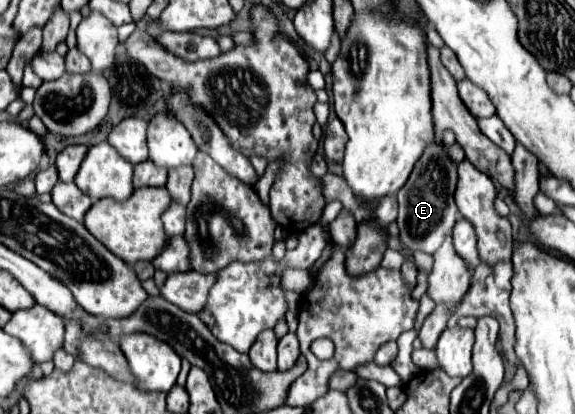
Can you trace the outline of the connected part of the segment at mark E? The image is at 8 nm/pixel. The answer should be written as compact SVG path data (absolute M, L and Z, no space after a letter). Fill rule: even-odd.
M435 141L425 149L423 157L417 161L407 183L397 193L399 197L399 217L397 217L399 239L405 247L409 247L411 251L425 251L429 255L433 255L441 247L445 235L451 233L459 217L455 199L453 199L455 187L457 187L457 165L449 159L447 149L439 141ZM435 169L437 169L437 189L429 189L433 183Z

